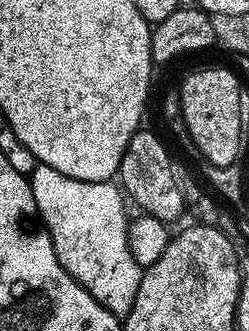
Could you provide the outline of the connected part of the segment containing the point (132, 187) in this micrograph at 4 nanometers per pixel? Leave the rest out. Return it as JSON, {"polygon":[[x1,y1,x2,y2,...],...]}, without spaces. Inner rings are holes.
{"polygon":[[141,129,135,131,126,145,126,153,120,162,118,183,123,194,140,206,143,214,154,217,158,221,172,225,179,216,183,216,184,205,182,193,175,179,174,162,168,147,152,131]]}

